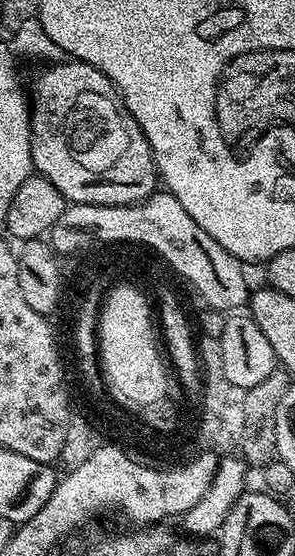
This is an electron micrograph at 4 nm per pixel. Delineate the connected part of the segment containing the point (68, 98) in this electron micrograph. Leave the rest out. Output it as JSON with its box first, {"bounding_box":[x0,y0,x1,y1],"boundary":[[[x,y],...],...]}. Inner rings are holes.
{"bounding_box":[29,60,160,206],"boundary":[[[65,60],[54,63],[43,71],[32,84],[29,84],[29,103],[31,106],[31,166],[38,175],[44,176],[71,204],[96,204],[97,206],[125,206],[126,204],[140,204],[155,195],[157,185],[160,183],[158,172],[155,171],[155,159],[151,153],[149,142],[141,130],[141,126],[129,114],[119,98],[119,91],[115,83],[108,79],[103,72],[89,66],[83,61]]]}

